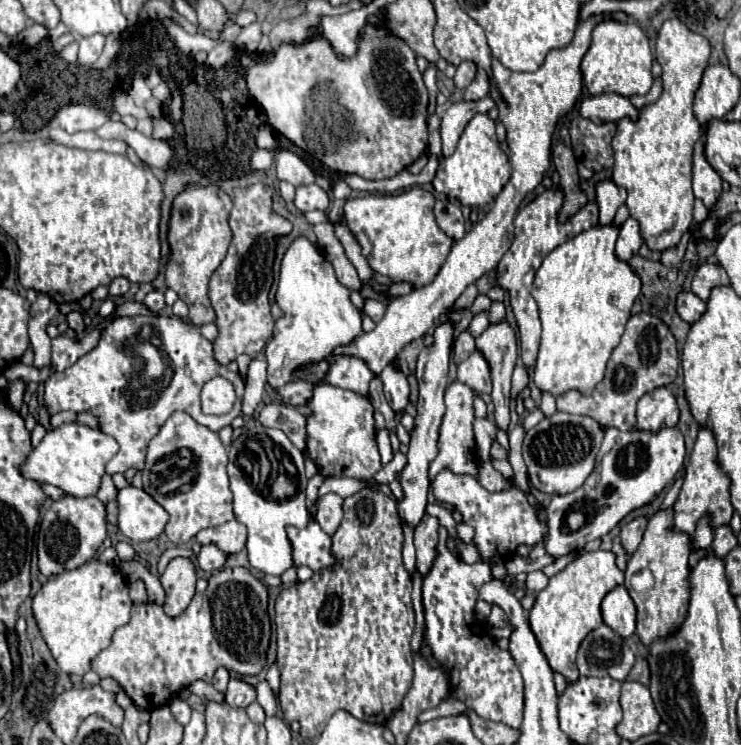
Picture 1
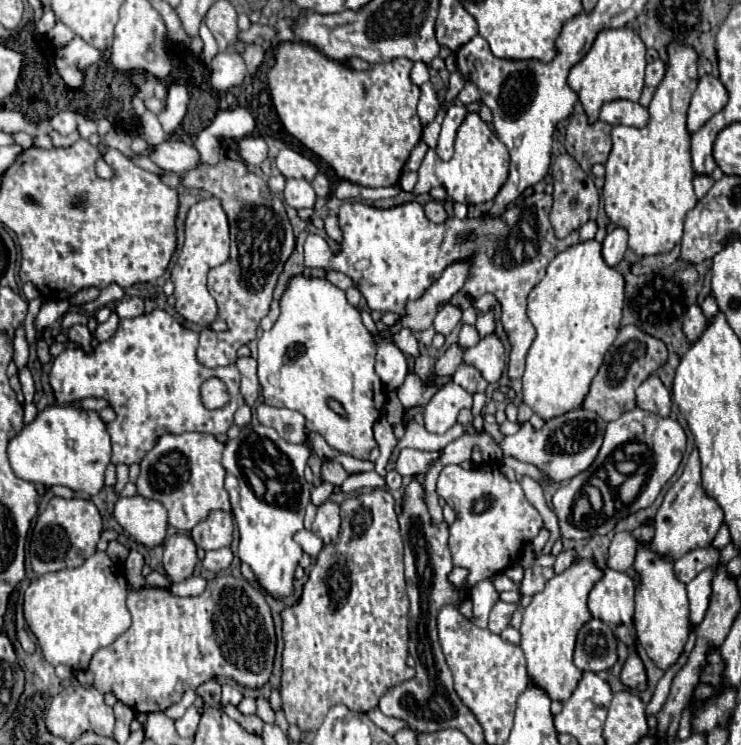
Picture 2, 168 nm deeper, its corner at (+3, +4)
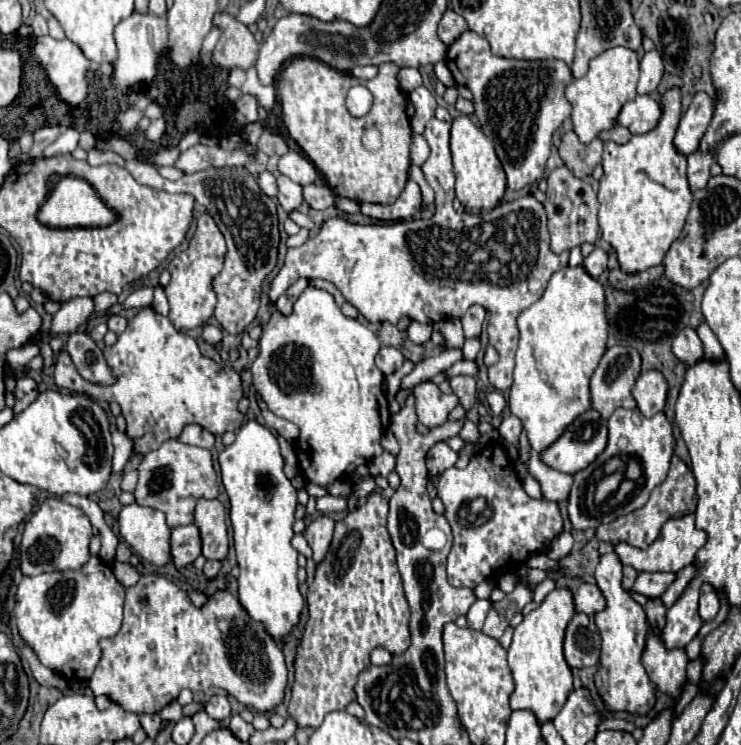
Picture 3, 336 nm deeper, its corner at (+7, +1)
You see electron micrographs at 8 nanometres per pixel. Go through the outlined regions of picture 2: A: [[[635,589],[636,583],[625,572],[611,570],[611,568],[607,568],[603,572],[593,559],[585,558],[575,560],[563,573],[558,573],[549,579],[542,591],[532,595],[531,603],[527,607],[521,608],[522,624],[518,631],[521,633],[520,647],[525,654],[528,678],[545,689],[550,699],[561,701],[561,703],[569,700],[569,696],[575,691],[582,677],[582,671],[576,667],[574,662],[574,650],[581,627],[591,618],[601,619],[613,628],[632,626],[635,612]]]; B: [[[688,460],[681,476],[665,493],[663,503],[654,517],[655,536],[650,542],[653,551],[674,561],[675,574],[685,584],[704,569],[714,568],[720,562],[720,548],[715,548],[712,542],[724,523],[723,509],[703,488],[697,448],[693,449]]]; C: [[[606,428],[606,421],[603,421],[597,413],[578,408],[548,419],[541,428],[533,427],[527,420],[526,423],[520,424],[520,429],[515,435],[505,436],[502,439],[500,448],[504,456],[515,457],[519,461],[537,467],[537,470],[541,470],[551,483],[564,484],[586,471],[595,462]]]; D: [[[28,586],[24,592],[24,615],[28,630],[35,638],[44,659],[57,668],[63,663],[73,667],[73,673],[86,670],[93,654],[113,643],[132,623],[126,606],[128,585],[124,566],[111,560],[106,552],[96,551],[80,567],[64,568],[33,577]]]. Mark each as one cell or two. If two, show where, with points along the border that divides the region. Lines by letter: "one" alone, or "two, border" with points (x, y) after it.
A: two, border (604, 572), (588, 593), (587, 608), (592, 617)
B: two, border (711, 543), (708, 542), (702, 546), (693, 547), (679, 556), (674, 562)
C: one
D: one

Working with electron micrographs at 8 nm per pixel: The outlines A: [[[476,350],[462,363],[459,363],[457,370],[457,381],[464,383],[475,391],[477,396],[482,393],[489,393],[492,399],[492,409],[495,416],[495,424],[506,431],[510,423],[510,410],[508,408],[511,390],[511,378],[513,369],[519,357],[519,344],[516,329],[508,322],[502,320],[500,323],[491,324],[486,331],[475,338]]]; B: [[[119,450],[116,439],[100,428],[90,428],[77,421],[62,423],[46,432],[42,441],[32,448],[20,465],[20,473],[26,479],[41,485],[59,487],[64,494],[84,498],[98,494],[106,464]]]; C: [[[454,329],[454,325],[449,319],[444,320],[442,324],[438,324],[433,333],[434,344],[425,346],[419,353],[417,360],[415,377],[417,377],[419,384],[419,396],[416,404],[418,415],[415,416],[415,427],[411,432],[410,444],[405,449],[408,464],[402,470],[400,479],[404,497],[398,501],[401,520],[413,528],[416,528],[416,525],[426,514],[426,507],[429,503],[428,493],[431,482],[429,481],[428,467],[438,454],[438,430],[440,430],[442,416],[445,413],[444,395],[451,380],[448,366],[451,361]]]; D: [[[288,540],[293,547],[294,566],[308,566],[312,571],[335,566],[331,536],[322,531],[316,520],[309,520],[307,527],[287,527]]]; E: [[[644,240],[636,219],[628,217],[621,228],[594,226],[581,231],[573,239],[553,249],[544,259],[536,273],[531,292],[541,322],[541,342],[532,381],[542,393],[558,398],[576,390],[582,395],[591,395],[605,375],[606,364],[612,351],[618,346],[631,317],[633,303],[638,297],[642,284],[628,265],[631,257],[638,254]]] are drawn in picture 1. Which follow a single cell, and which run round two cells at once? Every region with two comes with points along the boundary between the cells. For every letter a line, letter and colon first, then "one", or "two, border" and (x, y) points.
A: two, border (476, 350), (489, 367), (492, 388), (490, 393)
B: one
C: one
D: one
E: two, border (619, 228), (613, 253), (620, 260), (627, 262)

